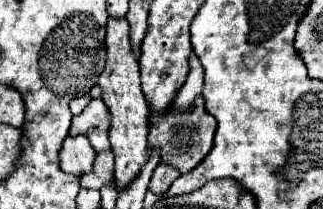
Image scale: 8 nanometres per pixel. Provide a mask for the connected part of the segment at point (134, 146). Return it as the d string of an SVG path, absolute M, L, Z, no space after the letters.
M126 18L108 20L108 32L106 32L106 68L98 76L98 86L102 88L102 100L110 110L112 124L110 124L110 146L116 156L116 184L120 190L124 190L140 172L142 164L148 160L148 104L144 100L142 88L140 88L140 68L134 60L134 52L130 48L128 38L128 22Z

